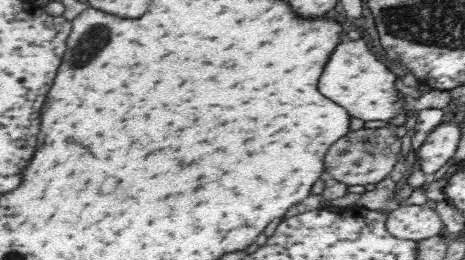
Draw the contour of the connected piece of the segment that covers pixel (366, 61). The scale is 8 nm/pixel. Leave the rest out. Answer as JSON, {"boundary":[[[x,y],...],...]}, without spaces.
{"boundary":[[[361,37],[356,41],[342,41],[336,45],[334,49],[334,55],[330,55],[330,61],[326,63],[324,67],[324,73],[318,81],[318,91],[332,99],[334,103],[342,105],[351,117],[358,117],[362,121],[387,121],[396,117],[399,113],[402,113],[404,109],[404,95],[402,95],[396,88],[394,88],[394,82],[397,80],[397,76],[394,75],[386,66],[381,62],[376,54],[372,54],[366,46],[366,41]]]}

